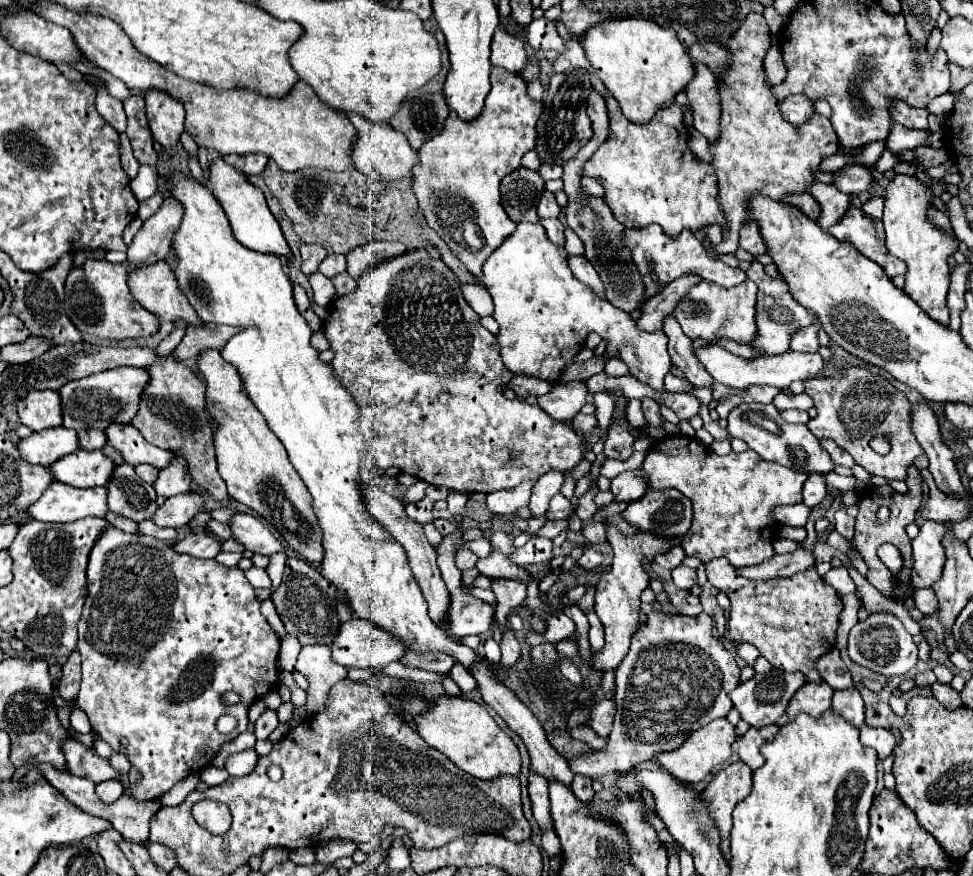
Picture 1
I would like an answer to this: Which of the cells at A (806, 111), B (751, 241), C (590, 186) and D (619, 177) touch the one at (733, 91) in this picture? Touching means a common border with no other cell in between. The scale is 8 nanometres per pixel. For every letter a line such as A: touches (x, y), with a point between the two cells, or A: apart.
A: touches (790, 121)
B: touches (739, 231)
C: apart
D: touches (718, 195)

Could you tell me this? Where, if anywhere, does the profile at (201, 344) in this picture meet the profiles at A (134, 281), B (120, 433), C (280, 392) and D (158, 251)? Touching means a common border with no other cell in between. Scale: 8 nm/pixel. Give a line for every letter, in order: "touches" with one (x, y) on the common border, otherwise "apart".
A: touches (196, 325)
B: apart
C: touches (227, 325)
D: apart

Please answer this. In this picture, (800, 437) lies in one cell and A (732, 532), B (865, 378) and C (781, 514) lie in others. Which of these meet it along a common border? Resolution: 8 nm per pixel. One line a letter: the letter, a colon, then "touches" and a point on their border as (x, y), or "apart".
A: touches (775, 462)
B: touches (812, 431)
C: apart

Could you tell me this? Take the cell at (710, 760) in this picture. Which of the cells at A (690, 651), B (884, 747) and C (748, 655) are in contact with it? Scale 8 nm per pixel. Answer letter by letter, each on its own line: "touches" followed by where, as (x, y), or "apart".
A: touches (688, 735)
B: apart
C: apart

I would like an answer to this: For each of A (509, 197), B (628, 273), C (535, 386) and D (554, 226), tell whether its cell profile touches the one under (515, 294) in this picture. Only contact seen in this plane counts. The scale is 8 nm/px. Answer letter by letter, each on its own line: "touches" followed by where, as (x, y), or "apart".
A: touches (528, 221)
B: touches (615, 306)
C: touches (533, 375)
D: touches (547, 235)

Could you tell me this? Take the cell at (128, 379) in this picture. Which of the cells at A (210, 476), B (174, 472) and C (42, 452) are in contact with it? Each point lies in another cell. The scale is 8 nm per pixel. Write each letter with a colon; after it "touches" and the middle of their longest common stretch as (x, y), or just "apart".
A: touches (142, 393)
B: apart
C: touches (69, 427)

